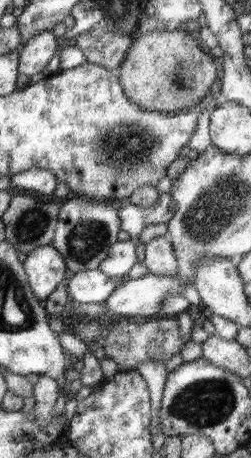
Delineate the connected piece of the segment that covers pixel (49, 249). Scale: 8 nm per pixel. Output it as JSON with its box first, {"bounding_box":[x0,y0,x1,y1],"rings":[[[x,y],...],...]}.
{"bounding_box":[25,244,68,298],"rings":[[[52,244],[37,247],[27,253],[25,268],[29,275],[29,284],[37,297],[47,298],[53,294],[65,278],[68,265],[64,255]]]}

